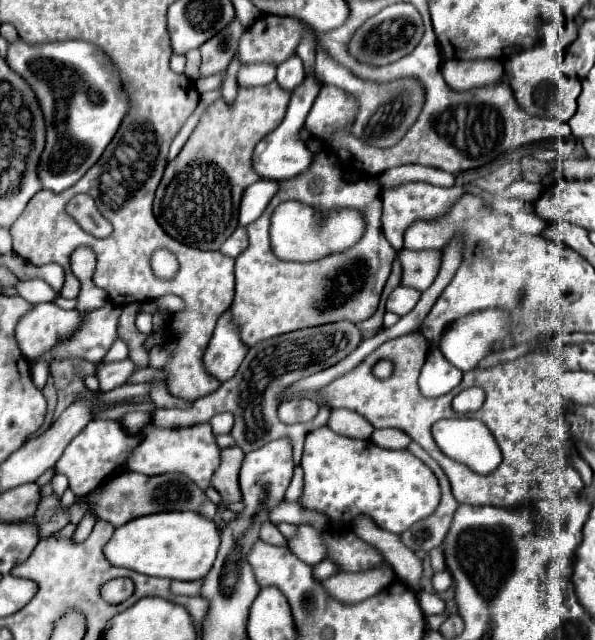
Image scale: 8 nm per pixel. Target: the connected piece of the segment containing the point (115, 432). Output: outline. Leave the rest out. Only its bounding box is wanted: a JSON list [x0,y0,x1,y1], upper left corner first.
[55,420,221,498]

